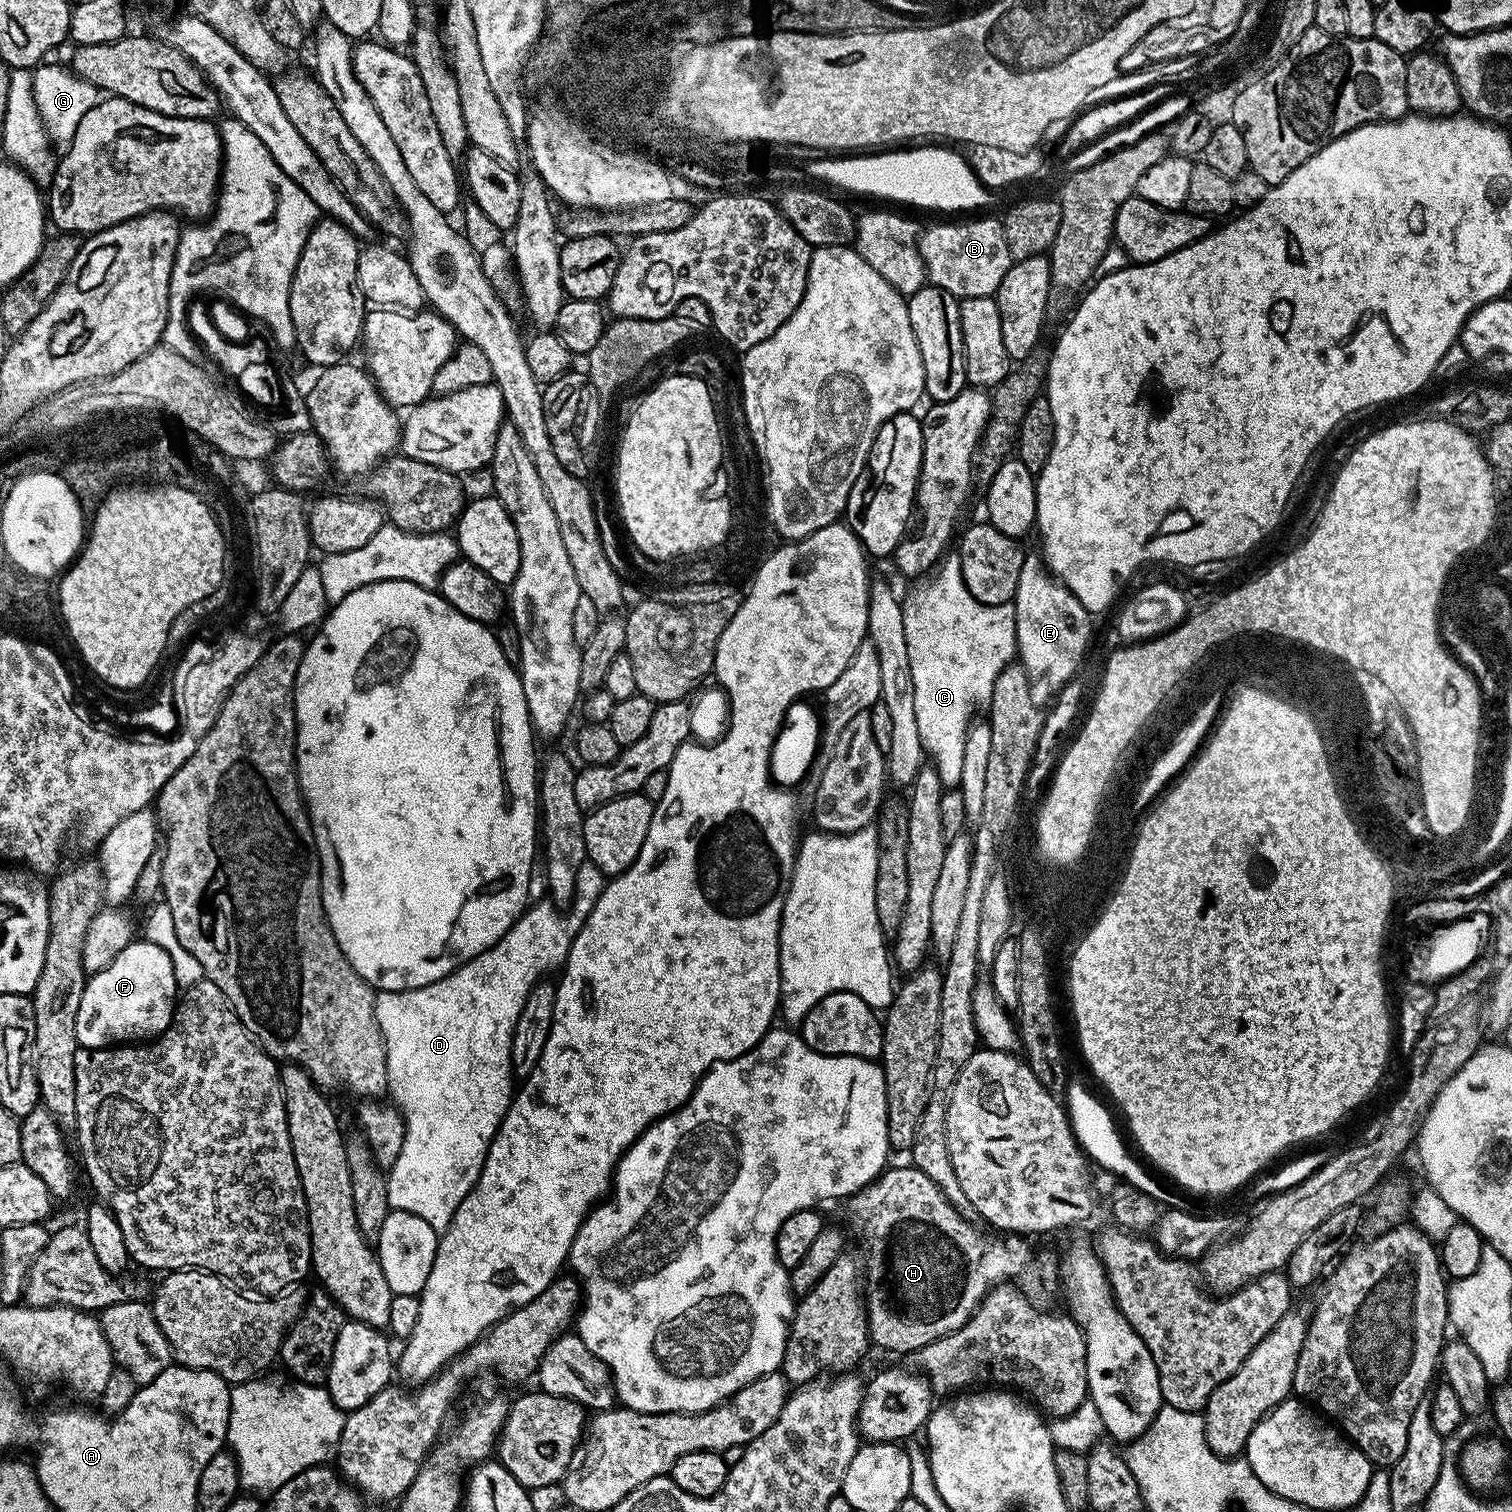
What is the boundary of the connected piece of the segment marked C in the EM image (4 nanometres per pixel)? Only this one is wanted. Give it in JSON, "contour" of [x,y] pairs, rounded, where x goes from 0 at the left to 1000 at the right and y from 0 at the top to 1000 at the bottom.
{"contour":[[[627,366],[616,380],[606,383],[597,395],[597,411],[599,417],[599,430],[604,451],[604,473],[607,474],[607,486],[610,487],[613,502],[620,509],[625,522],[633,521],[636,515],[636,501],[639,499],[639,485],[644,478],[646,468],[656,462],[657,452],[666,439],[673,436],[671,399],[650,399],[642,393],[636,382],[635,368]]]}

